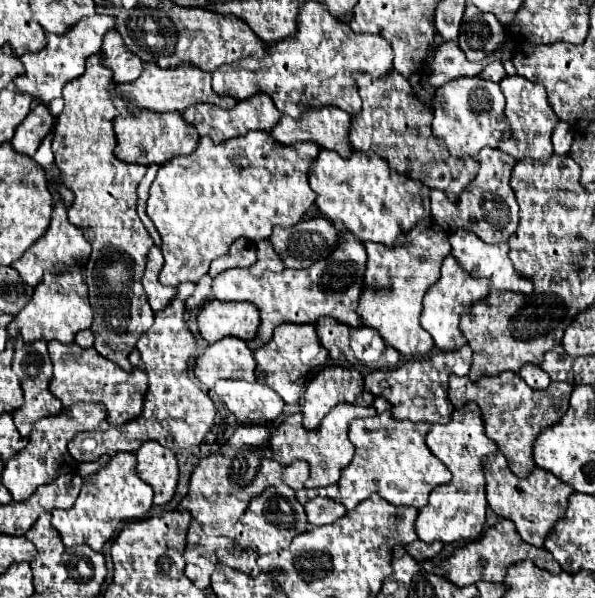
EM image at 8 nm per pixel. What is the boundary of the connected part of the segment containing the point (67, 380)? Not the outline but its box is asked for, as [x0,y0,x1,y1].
[49,341,147,425]

